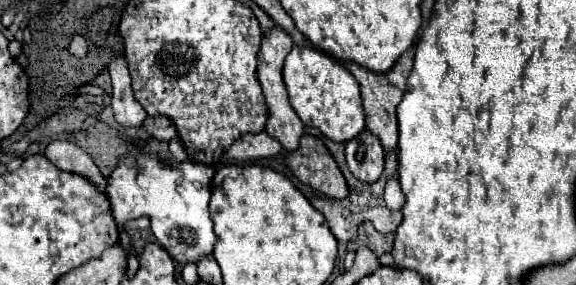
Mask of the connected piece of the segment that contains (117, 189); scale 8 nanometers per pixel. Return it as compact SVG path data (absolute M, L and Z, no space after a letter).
M129 156L109 176L107 196L111 200L111 214L119 228L139 216L151 218L151 230L157 242L179 264L195 264L213 254L215 232L209 218L209 198L213 188L213 166L191 160L181 162L179 170L167 168L157 156Z

